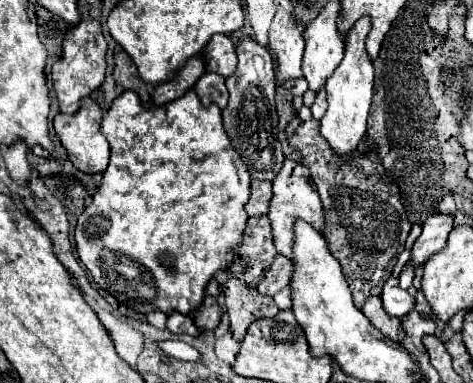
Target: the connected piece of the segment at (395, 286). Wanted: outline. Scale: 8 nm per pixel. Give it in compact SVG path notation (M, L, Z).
M393 276L385 282L381 298L383 298L385 312L391 314L391 316L395 316L395 318L407 316L413 310L413 306L415 306L415 298L409 296L407 290L401 290L399 288L399 280L393 278Z

